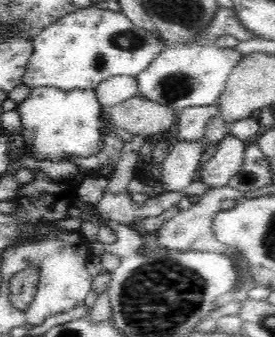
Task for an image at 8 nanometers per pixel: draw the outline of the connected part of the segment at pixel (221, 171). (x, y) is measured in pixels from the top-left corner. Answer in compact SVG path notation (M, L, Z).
M230 134L220 142L215 156L199 167L197 180L207 184L210 189L228 185L231 176L239 172L245 152L245 141Z

